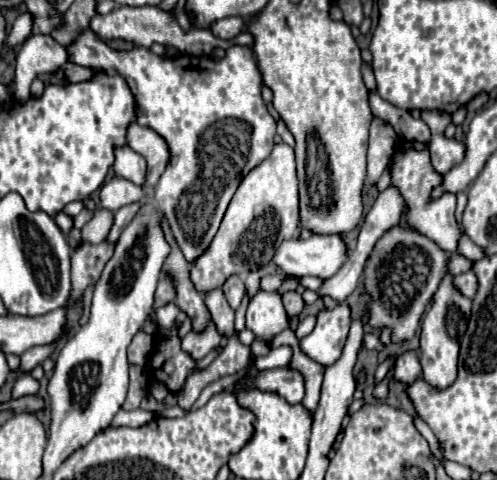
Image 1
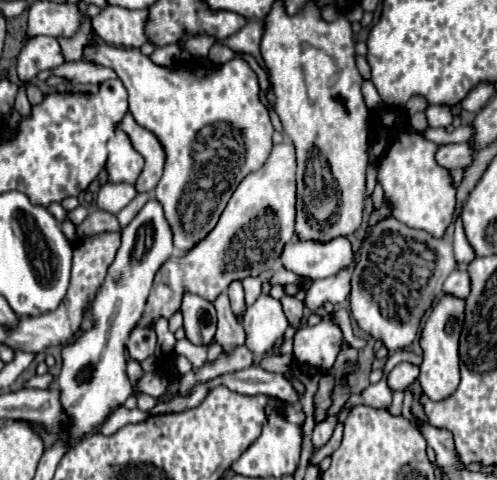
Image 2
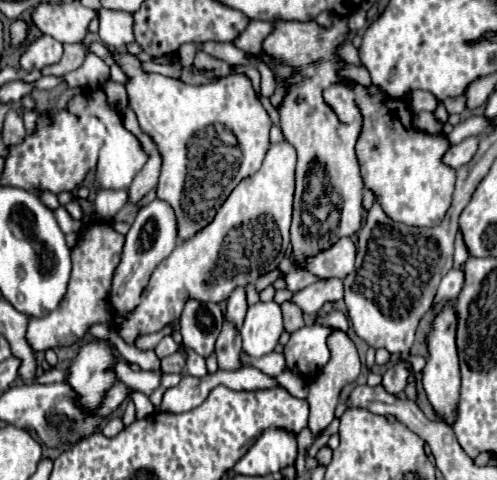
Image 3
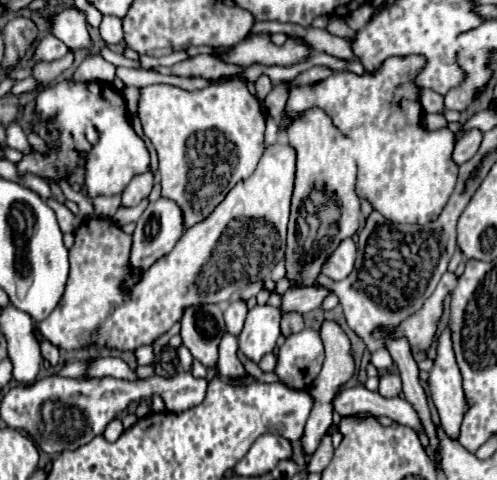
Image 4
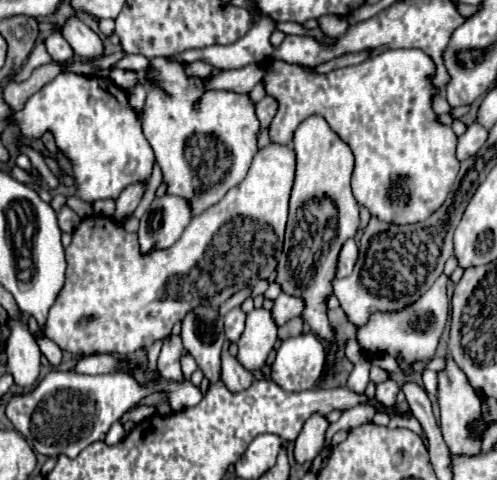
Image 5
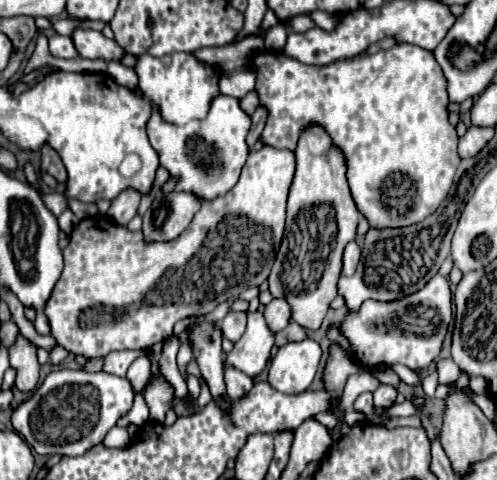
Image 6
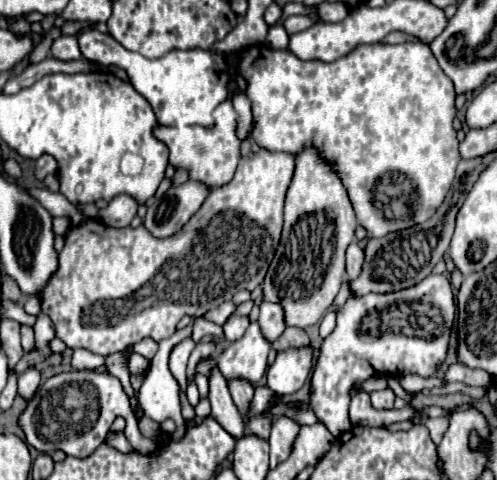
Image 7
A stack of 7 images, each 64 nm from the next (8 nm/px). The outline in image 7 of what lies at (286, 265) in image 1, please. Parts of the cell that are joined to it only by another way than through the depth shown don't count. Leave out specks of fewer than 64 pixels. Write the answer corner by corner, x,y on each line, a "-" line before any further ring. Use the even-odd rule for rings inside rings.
352,242
346,250
346,274
350,280
360,276
362,264
364,264
364,250
356,242

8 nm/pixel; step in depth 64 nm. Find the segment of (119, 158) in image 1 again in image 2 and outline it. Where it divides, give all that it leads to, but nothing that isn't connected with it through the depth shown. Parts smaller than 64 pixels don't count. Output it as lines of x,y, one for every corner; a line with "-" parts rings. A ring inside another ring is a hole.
116,128
114,138
108,140
106,148
108,148
108,160
106,160
108,182
134,184
142,172
144,158
140,152
134,150
128,134

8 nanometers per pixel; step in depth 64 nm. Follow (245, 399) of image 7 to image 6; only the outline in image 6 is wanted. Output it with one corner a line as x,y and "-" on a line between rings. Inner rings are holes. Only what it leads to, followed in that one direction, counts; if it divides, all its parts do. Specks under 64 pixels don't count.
226,368
224,370
224,378
226,378
226,388
228,388
228,396
238,402
244,394
248,394
254,386
254,380
250,376
244,376
244,372
236,370
236,368

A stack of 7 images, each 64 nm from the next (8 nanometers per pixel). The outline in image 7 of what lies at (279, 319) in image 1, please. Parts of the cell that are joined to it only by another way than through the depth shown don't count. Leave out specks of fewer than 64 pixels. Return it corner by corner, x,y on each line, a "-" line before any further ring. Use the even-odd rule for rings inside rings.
252,322
246,334
230,342
222,354
218,356
218,370
230,380
246,380
250,384
258,384
260,378
266,374
268,368
268,352
270,352
270,342
264,340
258,322

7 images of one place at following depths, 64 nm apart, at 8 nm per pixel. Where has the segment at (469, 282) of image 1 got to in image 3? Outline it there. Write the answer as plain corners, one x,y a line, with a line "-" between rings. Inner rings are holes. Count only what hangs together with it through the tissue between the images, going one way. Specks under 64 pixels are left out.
450,270
450,272
442,278
442,282
440,282
432,306
436,306
438,302
442,302
444,298
456,298
458,292
460,292
460,288
462,288
462,284
464,284
464,274
462,274
462,270

